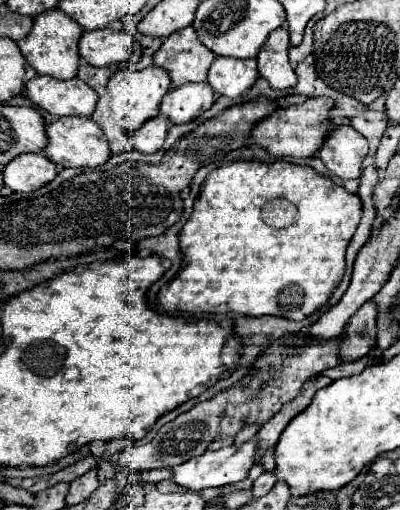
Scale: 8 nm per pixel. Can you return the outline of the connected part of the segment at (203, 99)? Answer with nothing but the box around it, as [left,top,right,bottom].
[161,83,215,123]

